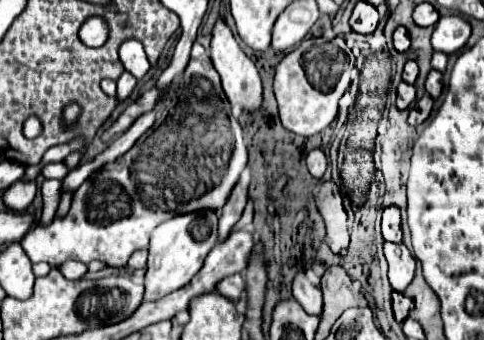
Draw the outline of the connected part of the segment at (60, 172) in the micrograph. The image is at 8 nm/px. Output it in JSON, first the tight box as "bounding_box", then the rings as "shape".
{"bounding_box":[41,162,67,180],"shape":[[[59,162],[59,164],[49,164],[49,166],[45,166],[43,170],[41,170],[41,174],[45,176],[45,178],[59,178],[59,180],[63,180],[65,176],[67,176],[67,166],[63,164],[63,162]]]}

